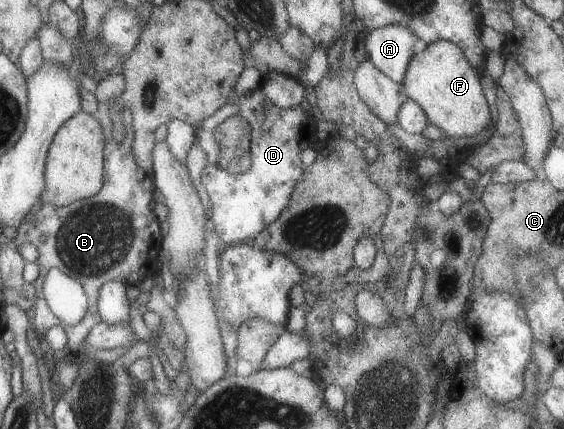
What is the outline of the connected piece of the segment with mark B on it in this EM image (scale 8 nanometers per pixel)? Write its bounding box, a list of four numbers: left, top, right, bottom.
[16,71,160,357]

